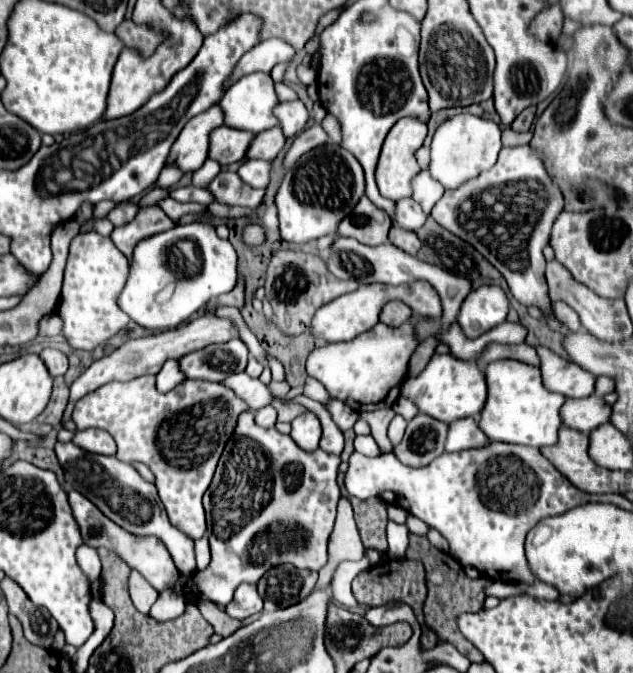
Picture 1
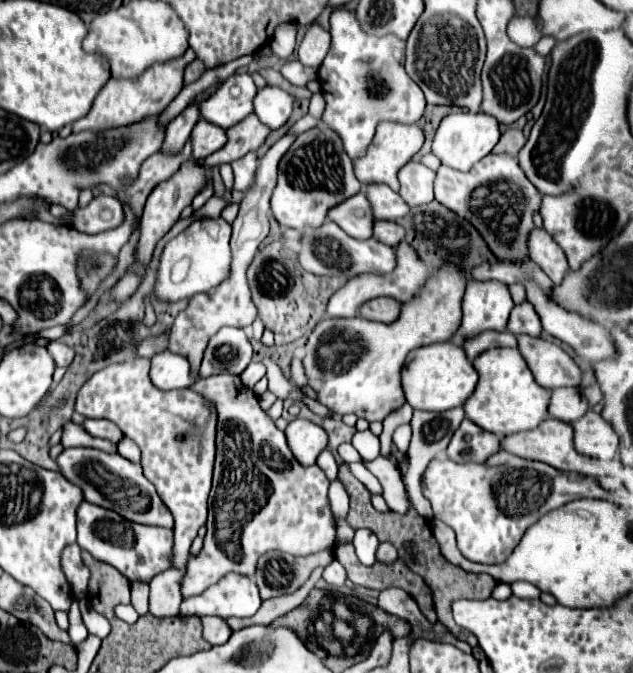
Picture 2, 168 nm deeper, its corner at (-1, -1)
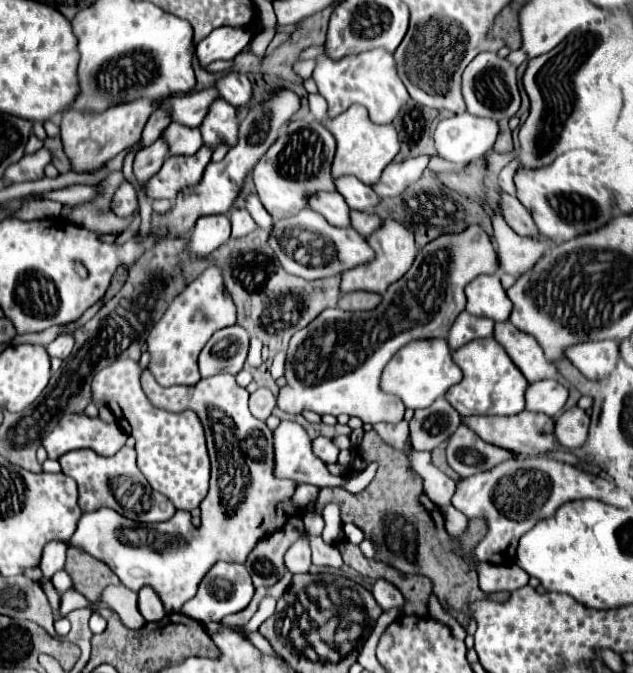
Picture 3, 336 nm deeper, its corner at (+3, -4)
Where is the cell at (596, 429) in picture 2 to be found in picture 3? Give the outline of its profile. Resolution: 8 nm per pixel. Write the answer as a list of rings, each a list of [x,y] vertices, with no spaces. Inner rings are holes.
[[[574,405],[556,419],[554,435],[562,447],[574,449],[586,443],[588,425],[590,425],[590,417],[578,405]]]

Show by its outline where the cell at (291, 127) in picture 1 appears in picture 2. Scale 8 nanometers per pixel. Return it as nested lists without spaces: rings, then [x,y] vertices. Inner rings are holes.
[[[274,86],[260,88],[258,96],[254,98],[254,112],[266,126],[270,126],[272,130],[278,130],[292,116],[294,98],[288,92]]]

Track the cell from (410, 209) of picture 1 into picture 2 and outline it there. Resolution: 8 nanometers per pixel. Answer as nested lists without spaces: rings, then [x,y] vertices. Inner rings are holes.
[[[384,184],[368,186],[366,192],[376,220],[398,220],[410,214],[410,206],[402,200],[402,196]]]

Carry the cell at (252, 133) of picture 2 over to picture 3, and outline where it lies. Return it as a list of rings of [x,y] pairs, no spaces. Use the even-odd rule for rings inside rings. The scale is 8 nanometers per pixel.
[[[214,99],[198,129],[204,143],[210,147],[216,147],[220,141],[234,145],[238,137],[238,123],[240,117],[236,115],[234,107],[230,107],[230,103],[224,99]]]

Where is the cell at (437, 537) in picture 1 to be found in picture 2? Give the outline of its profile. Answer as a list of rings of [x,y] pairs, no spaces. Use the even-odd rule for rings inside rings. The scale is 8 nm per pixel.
[[[454,408],[450,412],[424,412],[424,410],[414,410],[414,416],[412,416],[412,440],[410,440],[410,448],[406,452],[406,458],[408,458],[408,468],[404,472],[404,486],[406,486],[406,492],[408,492],[408,498],[412,502],[412,508],[422,516],[426,518],[428,522],[434,518],[432,516],[432,508],[430,508],[430,502],[422,496],[420,492],[420,478],[424,474],[424,470],[428,468],[428,464],[436,458],[436,456],[442,456],[446,452],[446,446],[454,434],[454,430],[458,428],[458,424],[464,420],[464,410],[462,408]]]

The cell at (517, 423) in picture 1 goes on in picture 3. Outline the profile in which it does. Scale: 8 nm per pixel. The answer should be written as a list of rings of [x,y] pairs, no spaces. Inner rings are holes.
[[[494,337],[474,339],[452,351],[454,363],[462,369],[462,383],[456,383],[446,391],[448,403],[462,415],[516,415],[524,411],[522,395],[526,391],[526,377],[516,369],[508,353]]]

